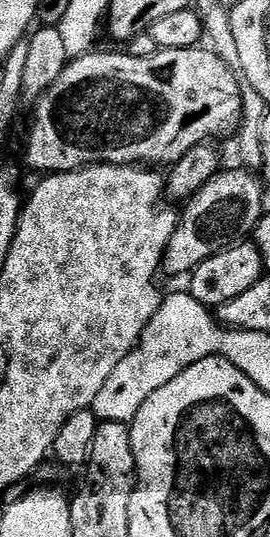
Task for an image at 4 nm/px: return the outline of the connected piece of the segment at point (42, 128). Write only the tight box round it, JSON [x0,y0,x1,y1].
[25,48,242,176]

